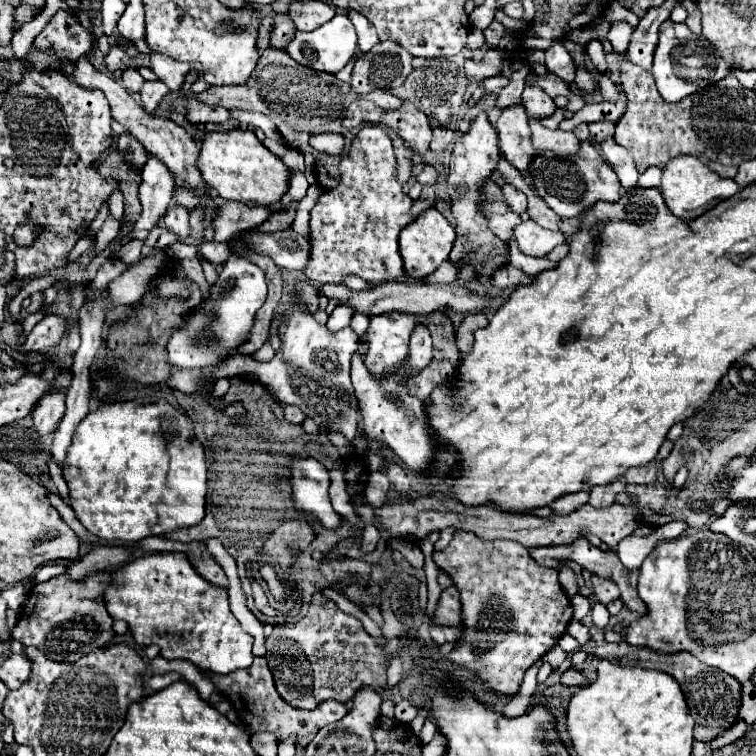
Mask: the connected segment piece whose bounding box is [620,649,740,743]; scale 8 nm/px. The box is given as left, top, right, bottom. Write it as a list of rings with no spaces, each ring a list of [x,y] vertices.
[[[634,649],[628,655],[620,657],[620,665],[630,665],[630,667],[642,667],[642,669],[656,669],[672,675],[690,707],[690,715],[694,717],[694,739],[696,741],[712,741],[714,737],[722,735],[726,729],[730,729],[736,723],[736,711],[740,705],[740,683],[726,675],[724,671],[716,667],[708,667],[702,661],[698,661],[690,653],[674,653],[674,655],[664,655],[656,653],[650,649]]]

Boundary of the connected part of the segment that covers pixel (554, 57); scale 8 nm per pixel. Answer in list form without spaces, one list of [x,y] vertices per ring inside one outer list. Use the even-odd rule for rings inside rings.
[[[556,41],[548,51],[546,51],[546,69],[556,73],[560,79],[564,79],[564,83],[570,87],[576,75],[576,63],[572,59],[572,55],[564,49],[564,45],[560,41]]]

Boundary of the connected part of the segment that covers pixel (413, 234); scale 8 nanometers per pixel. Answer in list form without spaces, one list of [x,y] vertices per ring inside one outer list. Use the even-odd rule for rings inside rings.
[[[430,207],[424,213],[420,213],[408,227],[400,231],[400,237],[398,237],[400,255],[404,257],[404,271],[414,279],[428,277],[442,261],[448,259],[450,249],[454,245],[454,237],[456,237],[454,227],[446,221],[446,217],[440,211]]]

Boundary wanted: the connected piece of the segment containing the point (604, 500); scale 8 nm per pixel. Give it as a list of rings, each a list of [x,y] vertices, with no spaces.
[[[616,479],[612,481],[612,485],[600,485],[600,487],[592,487],[590,491],[590,505],[592,507],[610,507],[616,501],[616,495],[624,491],[624,479]]]

